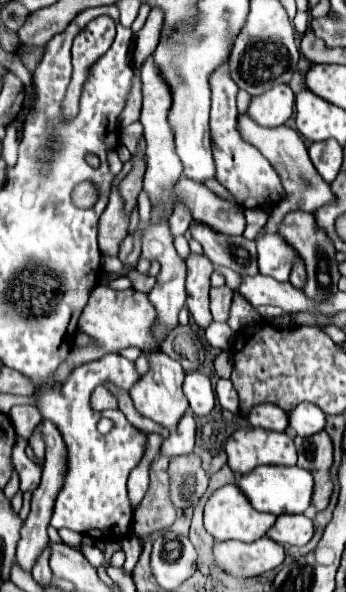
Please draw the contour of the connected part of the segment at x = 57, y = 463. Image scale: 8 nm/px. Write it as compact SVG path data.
M43 420L41 422L41 438L45 442L45 450L47 450L47 462L43 466L43 478L41 478L41 484L39 488L33 492L33 500L31 500L31 512L21 528L21 540L17 544L17 564L31 572L33 570L33 562L37 562L37 558L41 556L41 552L45 550L45 546L49 544L49 538L47 538L47 526L49 526L49 520L51 520L51 512L53 512L53 504L55 504L55 496L59 492L59 486L63 482L63 472L65 472L65 444L63 444L63 438L59 434L59 430L55 428L53 422L49 420Z

